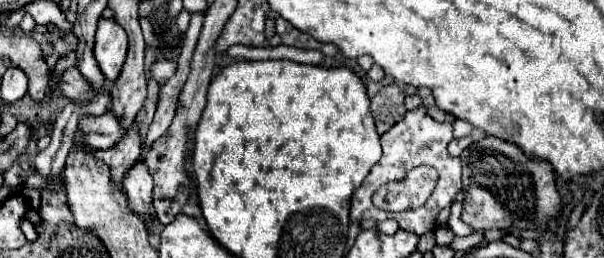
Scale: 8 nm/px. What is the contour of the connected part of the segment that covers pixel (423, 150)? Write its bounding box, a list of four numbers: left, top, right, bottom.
[350,106,462,234]

